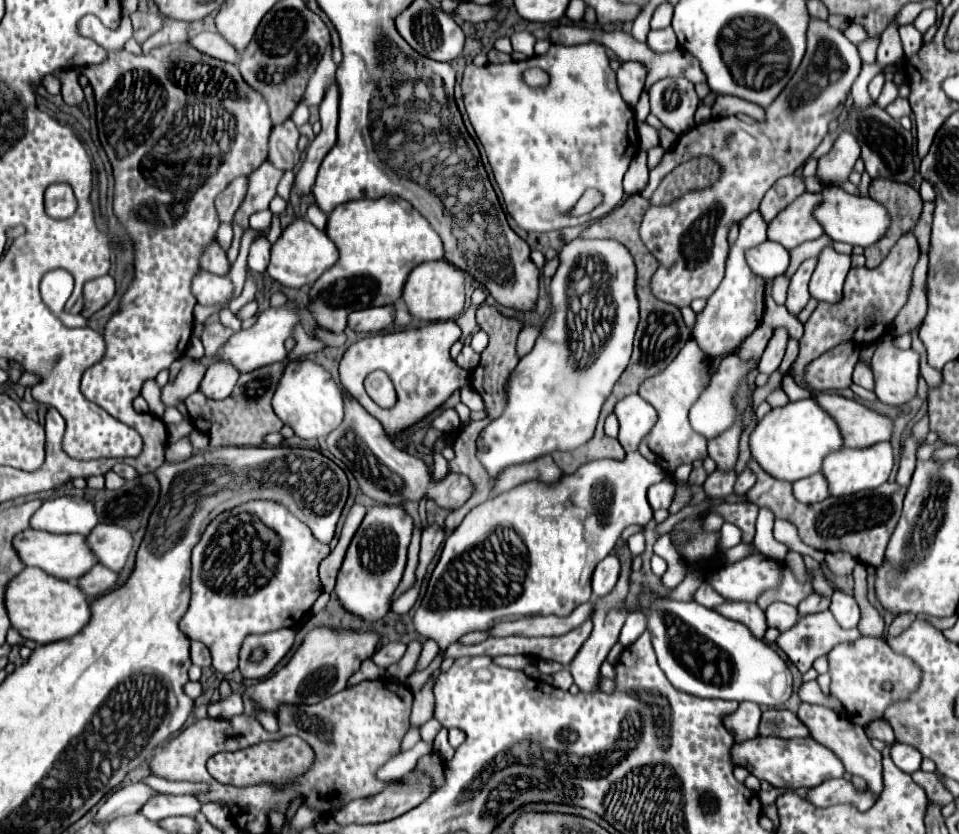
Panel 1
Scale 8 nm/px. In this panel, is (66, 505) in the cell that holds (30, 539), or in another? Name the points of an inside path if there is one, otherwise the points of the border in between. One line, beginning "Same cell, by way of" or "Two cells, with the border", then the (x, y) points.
Two cells, with the border (30, 527), (39, 530), (46, 530), (47, 532), (53, 534), (77, 533), (85, 535), (87, 537)

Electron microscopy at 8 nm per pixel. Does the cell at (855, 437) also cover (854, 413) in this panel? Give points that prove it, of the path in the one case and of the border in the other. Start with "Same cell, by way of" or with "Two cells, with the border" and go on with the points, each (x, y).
Same cell, by way of (859, 426)

